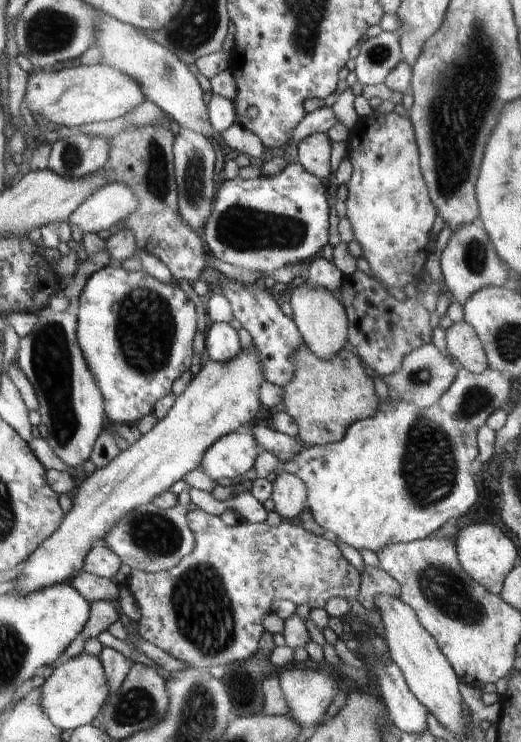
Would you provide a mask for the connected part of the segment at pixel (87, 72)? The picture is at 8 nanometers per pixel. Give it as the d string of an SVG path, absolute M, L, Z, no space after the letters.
M80 63L79 65L73 64L70 68L65 67L62 70L42 71L30 75L25 98L32 114L44 116L46 123L49 123L51 127L68 126L75 131L85 124L102 120L116 120L120 116L130 114L132 110L142 106L142 102L145 101L145 94L142 92L142 84L120 68L104 66L102 63L91 66Z

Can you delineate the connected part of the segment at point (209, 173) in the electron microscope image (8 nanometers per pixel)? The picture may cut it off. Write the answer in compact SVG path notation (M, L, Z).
M180 127L173 142L173 164L175 168L175 178L177 182L178 212L184 218L190 228L200 234L203 232L206 220L210 216L217 191L213 181L214 168L216 164L216 152L205 136L186 128Z

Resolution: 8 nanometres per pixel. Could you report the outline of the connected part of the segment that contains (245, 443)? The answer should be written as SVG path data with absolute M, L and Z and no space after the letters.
M247 428L240 432L227 434L205 453L200 470L215 482L220 478L234 481L234 478L250 470L261 451L252 431Z

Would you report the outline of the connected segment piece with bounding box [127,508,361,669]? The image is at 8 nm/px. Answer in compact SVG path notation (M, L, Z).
M200 508L188 512L186 520L188 520L188 528L190 528L192 536L194 536L194 550L189 555L184 556L170 570L150 573L142 569L133 569L127 583L132 592L134 592L140 608L142 608L142 618L140 619L141 624L139 628L141 636L151 644L159 646L164 652L168 652L172 657L182 660L182 662L187 663L189 666L199 669L209 669L212 666L228 666L230 663L243 663L250 660L257 653L256 650L259 649L258 640L261 640L264 636L262 634L262 630L264 630L262 628L262 620L264 620L264 616L268 616L272 600L291 600L296 606L309 604L312 609L324 609L326 602L329 602L330 598L355 598L358 590L361 588L361 574L342 555L334 540L327 535L318 536L310 531L306 531L300 523L281 522L278 526L270 526L266 521L261 523L251 523L248 521L231 526L226 525L219 516L206 513L206 511Z

